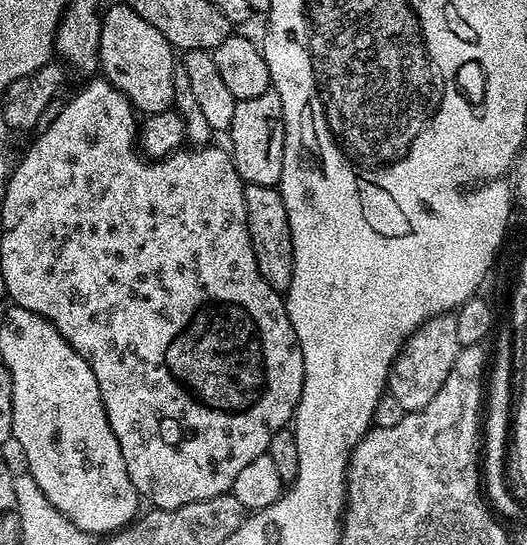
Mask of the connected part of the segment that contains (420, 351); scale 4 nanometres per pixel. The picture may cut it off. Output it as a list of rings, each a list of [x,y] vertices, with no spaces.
[[[453,312],[442,313],[439,317],[428,317],[423,325],[407,339],[397,359],[390,368],[388,393],[400,403],[407,413],[415,413],[428,403],[432,403],[432,395],[444,387],[444,379],[448,379],[448,371],[452,371],[452,363],[458,358],[459,343],[456,339],[456,316]]]

